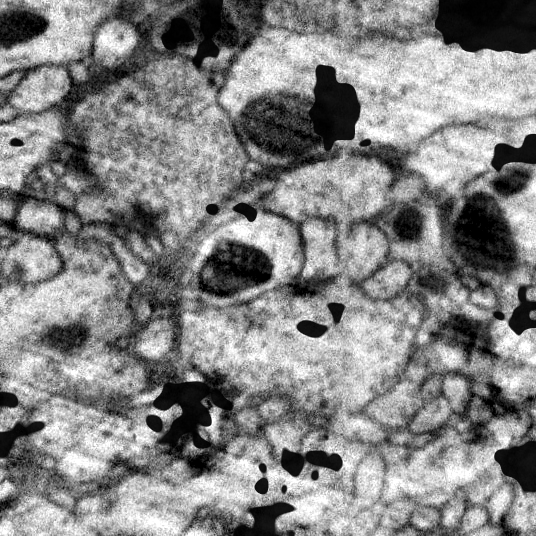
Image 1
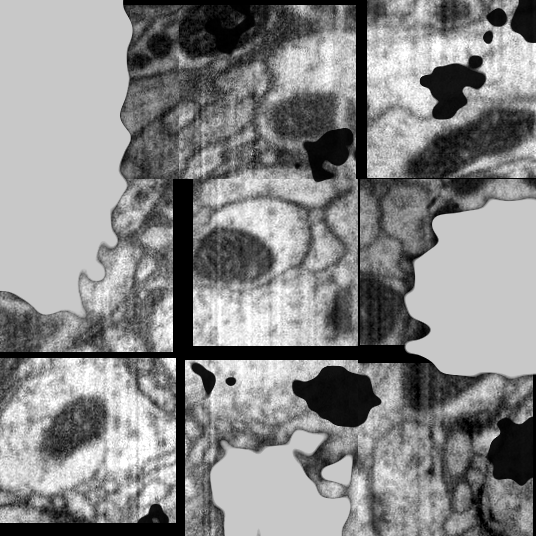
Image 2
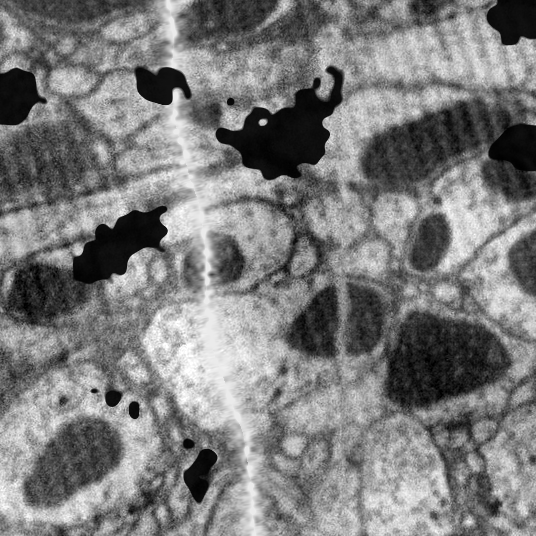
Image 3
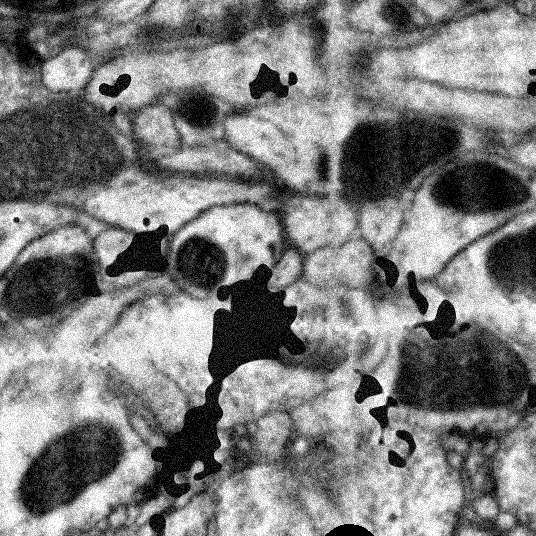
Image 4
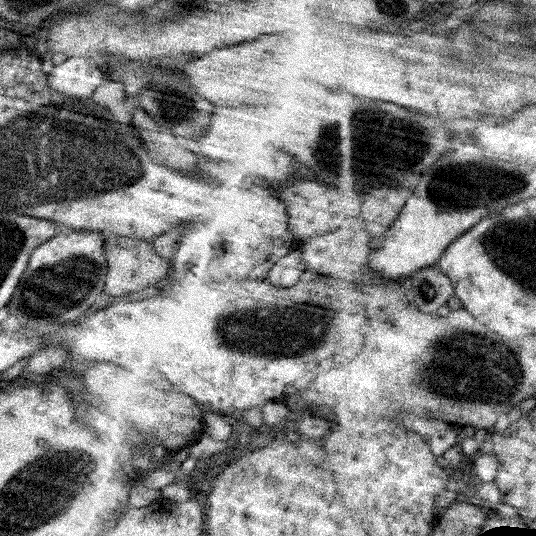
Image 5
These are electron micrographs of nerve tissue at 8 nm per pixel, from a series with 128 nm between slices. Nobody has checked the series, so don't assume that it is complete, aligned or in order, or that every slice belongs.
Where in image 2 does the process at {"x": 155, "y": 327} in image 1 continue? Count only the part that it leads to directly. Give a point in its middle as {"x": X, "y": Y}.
{"x": 126, "y": 347}

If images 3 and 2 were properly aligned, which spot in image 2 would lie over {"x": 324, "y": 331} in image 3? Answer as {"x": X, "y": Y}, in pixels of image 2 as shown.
{"x": 338, "y": 326}

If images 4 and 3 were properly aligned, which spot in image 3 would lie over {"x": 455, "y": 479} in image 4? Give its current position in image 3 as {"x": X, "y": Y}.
{"x": 444, "y": 473}

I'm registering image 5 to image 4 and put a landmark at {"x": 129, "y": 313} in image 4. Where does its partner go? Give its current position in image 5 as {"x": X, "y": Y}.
{"x": 136, "y": 321}

